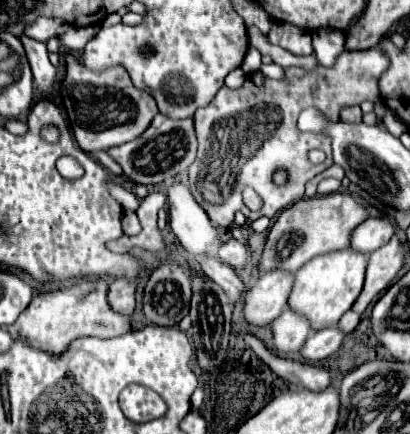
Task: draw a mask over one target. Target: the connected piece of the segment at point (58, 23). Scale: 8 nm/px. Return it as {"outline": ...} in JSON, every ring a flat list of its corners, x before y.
{"outline":[[36,18,30,26,26,26,24,34,28,34,34,40,46,42,52,36,58,38,68,28,70,28,70,24,66,20,62,20,62,18]]}

